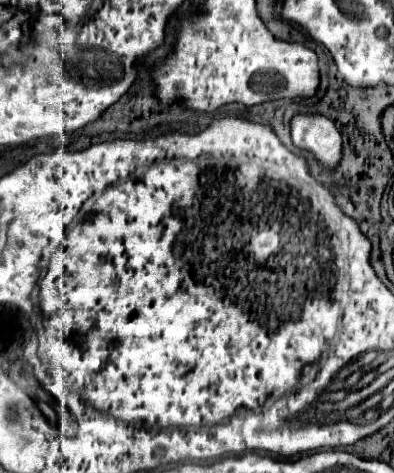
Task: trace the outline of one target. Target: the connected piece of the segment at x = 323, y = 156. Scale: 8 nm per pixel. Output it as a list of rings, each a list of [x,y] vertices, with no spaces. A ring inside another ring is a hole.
[[[294,114],[290,126],[292,126],[292,142],[294,142],[294,146],[314,152],[316,160],[320,160],[324,168],[328,168],[328,170],[336,168],[336,164],[340,162],[342,142],[340,142],[340,132],[336,130],[336,126],[326,116],[322,116],[322,114]]]

